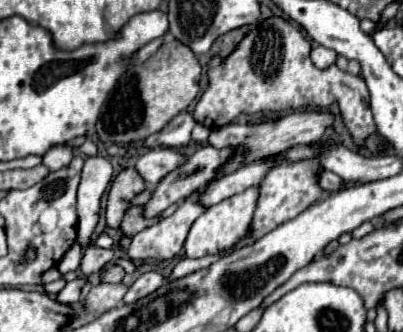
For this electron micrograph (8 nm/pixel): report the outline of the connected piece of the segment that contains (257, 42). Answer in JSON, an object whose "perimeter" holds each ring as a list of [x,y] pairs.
{"perimeter":[[[271,17],[261,21],[257,29],[251,31],[227,57],[227,63],[221,63],[221,59],[211,61],[209,87],[192,112],[194,119],[209,129],[219,129],[233,123],[239,113],[253,115],[267,111],[295,111],[301,107],[329,109],[331,105],[339,105],[343,125],[349,129],[353,143],[359,147],[365,145],[367,137],[377,133],[377,127],[371,115],[369,91],[363,77],[345,73],[337,65],[317,69],[309,59],[309,51],[309,41],[285,19]]]}

